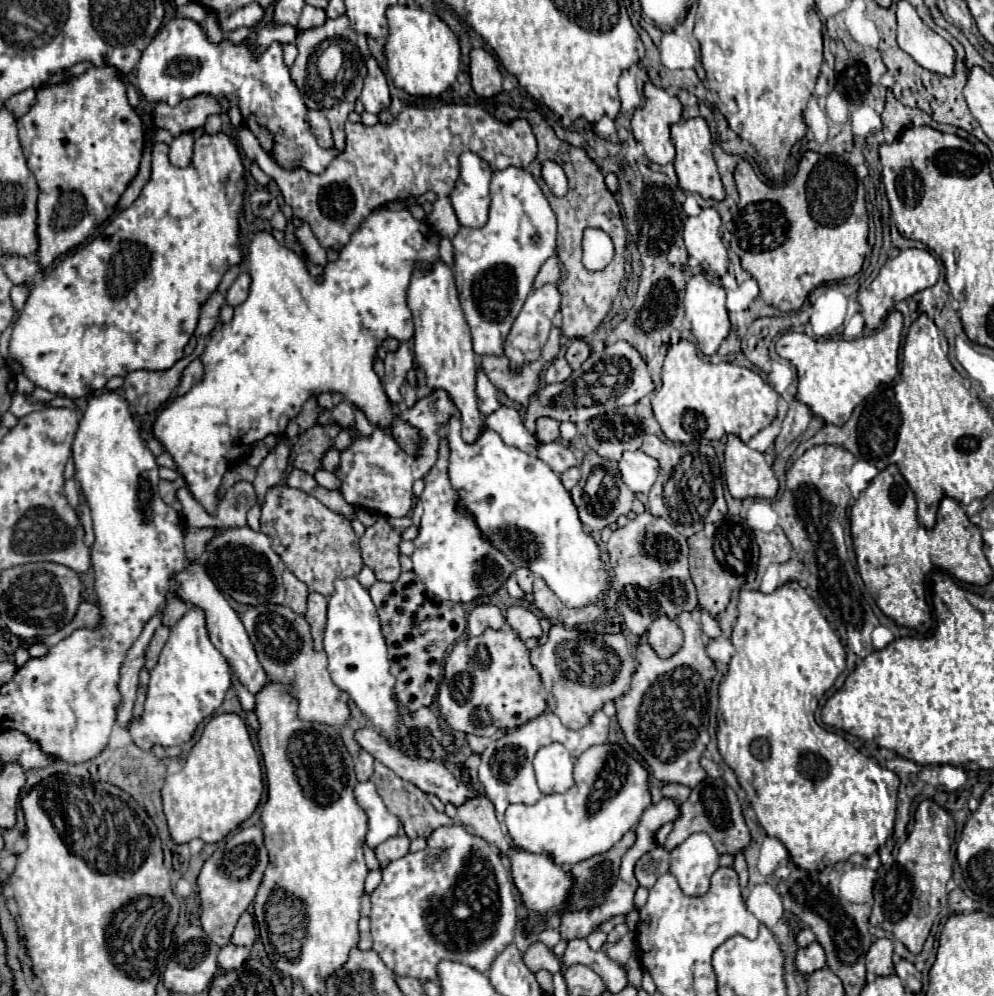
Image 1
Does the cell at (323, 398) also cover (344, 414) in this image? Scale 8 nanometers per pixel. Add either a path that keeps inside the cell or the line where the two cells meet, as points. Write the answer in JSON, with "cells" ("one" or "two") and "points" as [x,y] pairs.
{"cells":"two","points":[[321,410],[330,410],[331,408],[336,407],[336,405],[339,405],[340,403],[342,403],[342,401],[345,400]]}

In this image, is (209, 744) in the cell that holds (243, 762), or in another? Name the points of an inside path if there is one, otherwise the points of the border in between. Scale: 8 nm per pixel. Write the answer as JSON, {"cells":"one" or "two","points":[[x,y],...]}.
{"cells":"one","points":[[227,754]]}

